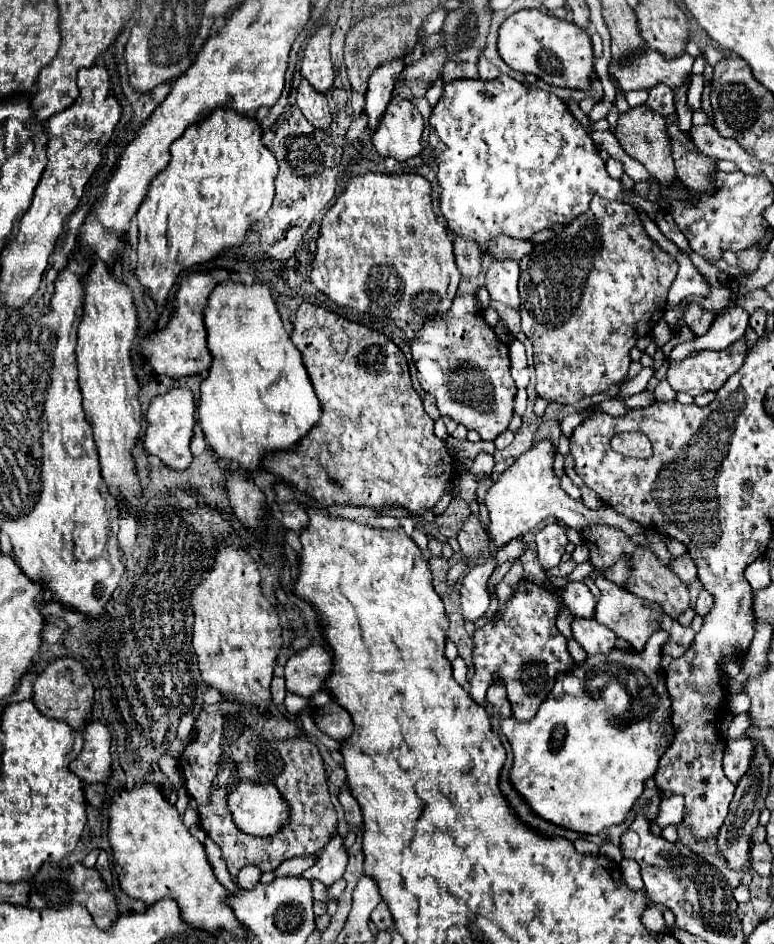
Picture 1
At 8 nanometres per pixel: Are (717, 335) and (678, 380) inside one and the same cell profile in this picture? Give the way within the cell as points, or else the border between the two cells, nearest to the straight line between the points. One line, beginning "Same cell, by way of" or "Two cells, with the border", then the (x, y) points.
Two cells, with the border (668, 366), (683, 362), (685, 359), (691, 358), (691, 355), (699, 354), (701, 351), (724, 351), (734, 346), (741, 339), (745, 339)

